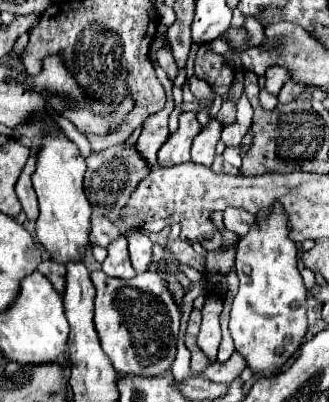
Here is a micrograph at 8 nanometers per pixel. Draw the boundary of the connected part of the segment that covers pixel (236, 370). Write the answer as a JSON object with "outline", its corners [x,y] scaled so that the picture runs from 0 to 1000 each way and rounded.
{"outline":[[[711,878],[687,903],[644,903],[620,928],[608,928],[608,938],[650,948],[650,953],[699,953],[742,918],[748,918],[748,898],[723,878]]]}

